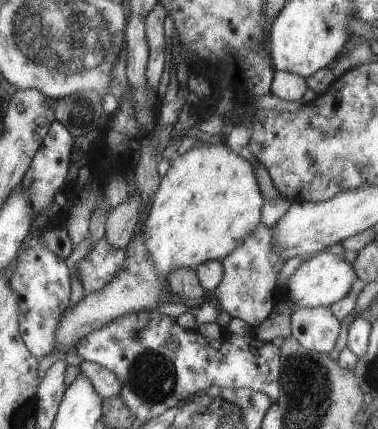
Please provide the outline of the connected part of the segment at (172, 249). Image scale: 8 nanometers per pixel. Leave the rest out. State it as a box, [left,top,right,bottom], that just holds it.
[141,141,265,279]

